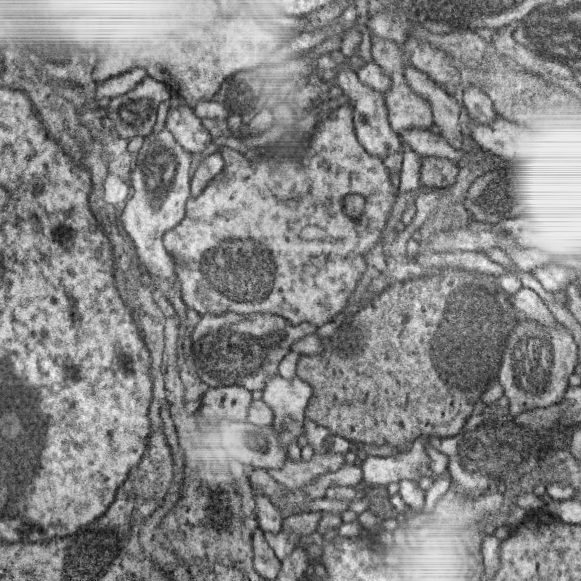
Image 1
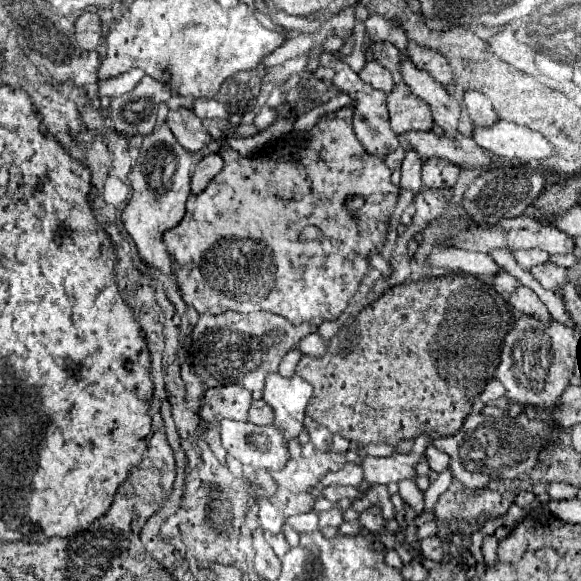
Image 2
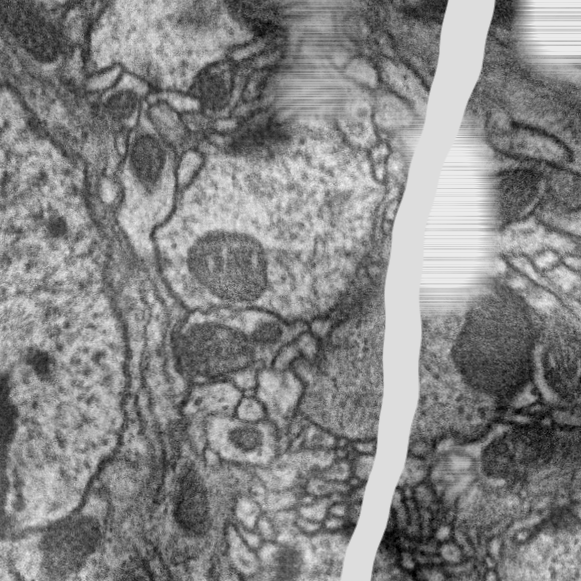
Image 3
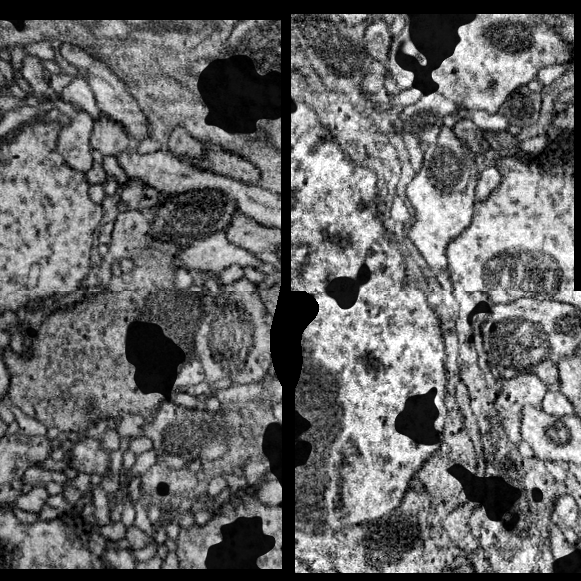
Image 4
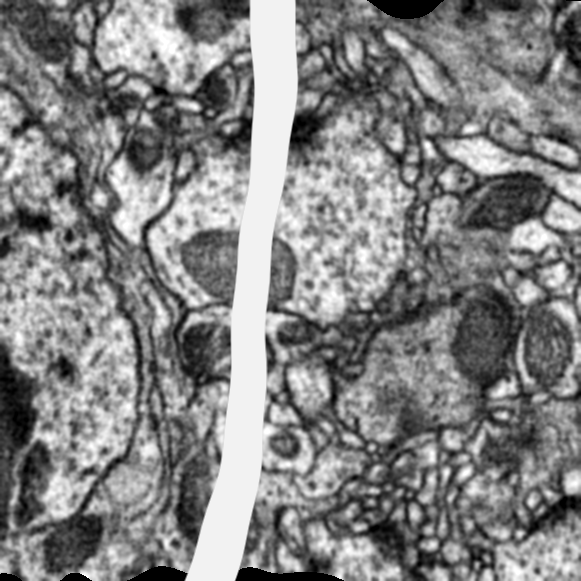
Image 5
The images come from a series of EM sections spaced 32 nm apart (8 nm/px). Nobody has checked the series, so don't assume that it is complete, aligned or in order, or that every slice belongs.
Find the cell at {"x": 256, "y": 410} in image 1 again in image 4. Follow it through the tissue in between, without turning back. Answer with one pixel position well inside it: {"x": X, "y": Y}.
{"x": 554, "y": 404}

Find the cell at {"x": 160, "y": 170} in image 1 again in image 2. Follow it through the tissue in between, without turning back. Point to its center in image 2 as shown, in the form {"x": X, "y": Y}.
{"x": 160, "y": 182}

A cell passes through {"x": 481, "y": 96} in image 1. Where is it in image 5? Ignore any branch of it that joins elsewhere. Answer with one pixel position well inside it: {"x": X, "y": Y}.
{"x": 505, "y": 132}

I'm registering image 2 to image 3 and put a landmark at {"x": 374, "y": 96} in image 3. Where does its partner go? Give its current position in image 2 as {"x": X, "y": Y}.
{"x": 391, "y": 100}

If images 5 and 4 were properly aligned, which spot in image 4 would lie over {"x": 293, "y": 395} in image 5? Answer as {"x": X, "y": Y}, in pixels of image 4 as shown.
{"x": 565, "y": 384}

